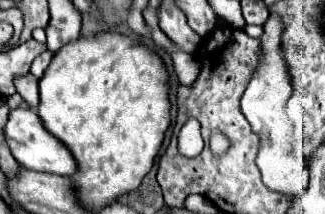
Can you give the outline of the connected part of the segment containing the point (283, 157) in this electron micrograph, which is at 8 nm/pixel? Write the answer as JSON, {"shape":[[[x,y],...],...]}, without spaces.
{"shape":[[[269,16],[265,22],[265,34],[261,38],[261,66],[255,70],[253,80],[249,82],[243,98],[241,108],[249,124],[253,126],[253,132],[259,136],[259,154],[257,154],[257,166],[263,174],[263,182],[281,194],[287,194],[291,198],[301,198],[305,188],[309,186],[309,168],[305,162],[301,162],[301,156],[295,152],[291,144],[291,132],[293,124],[285,112],[287,100],[291,96],[291,82],[287,76],[287,62],[281,56],[279,50],[279,38],[281,38],[281,18]]]}

